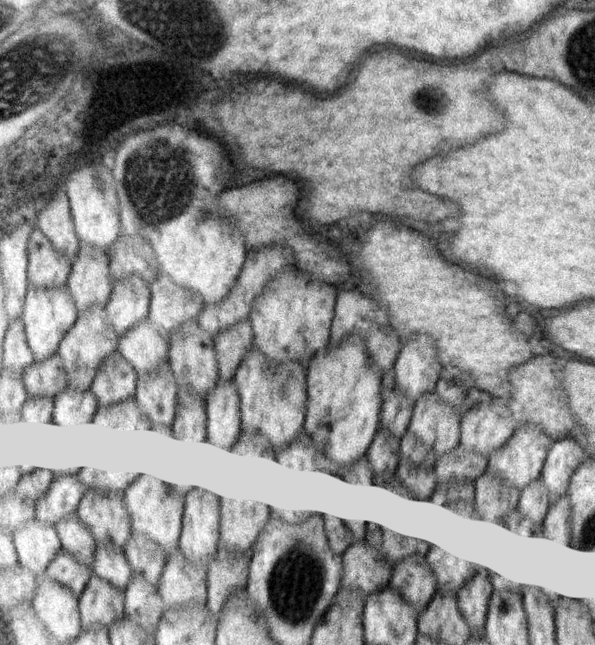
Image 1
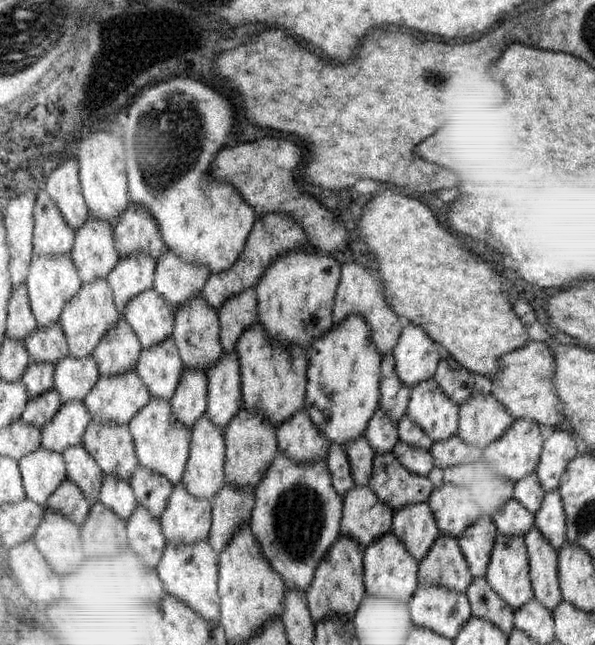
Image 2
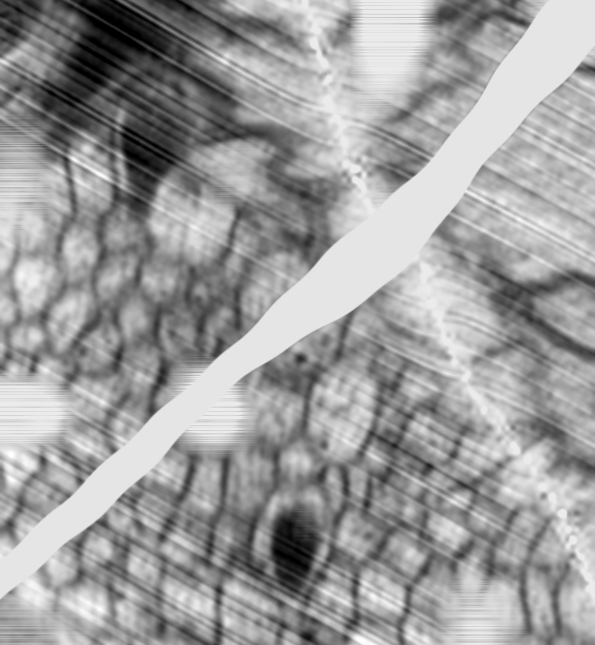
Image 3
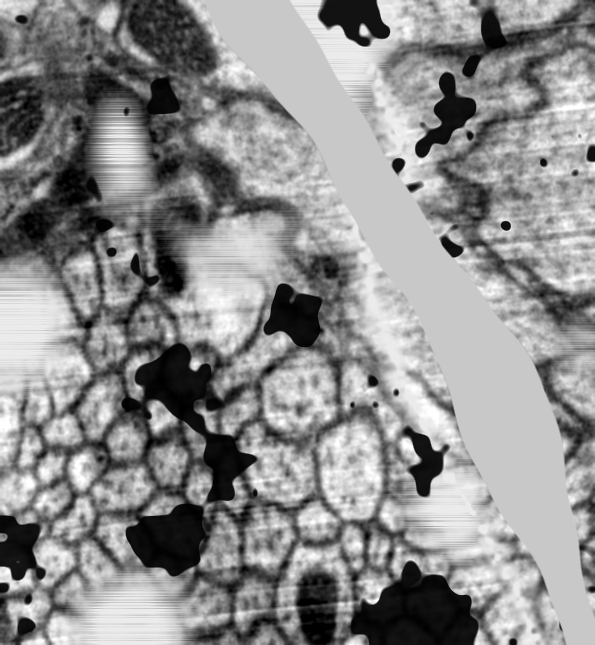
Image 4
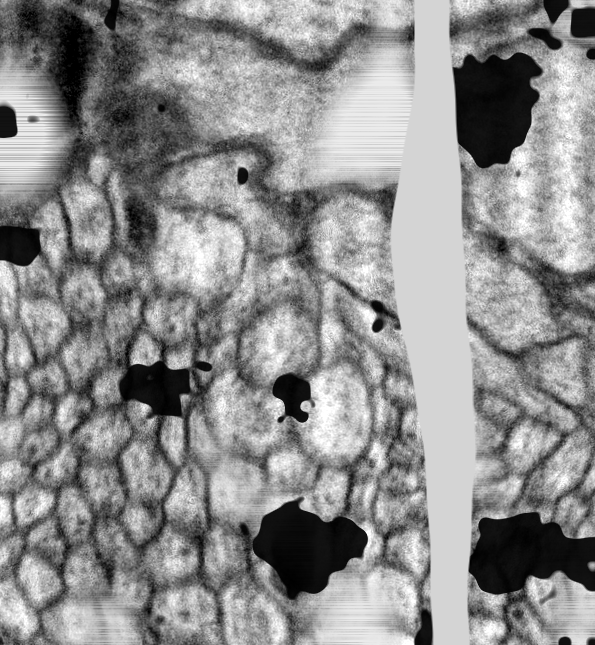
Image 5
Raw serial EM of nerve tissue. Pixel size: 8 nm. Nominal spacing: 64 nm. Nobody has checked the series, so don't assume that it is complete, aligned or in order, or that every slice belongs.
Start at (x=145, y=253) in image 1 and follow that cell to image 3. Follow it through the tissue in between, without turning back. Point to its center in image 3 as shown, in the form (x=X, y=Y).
(x=122, y=232)

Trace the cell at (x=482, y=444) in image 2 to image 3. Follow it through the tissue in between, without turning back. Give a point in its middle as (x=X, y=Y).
(x=482, y=449)

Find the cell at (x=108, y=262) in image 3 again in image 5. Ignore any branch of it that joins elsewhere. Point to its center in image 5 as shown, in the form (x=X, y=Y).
(x=125, y=317)

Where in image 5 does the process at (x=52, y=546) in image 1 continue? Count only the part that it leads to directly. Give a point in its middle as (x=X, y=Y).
(x=34, y=505)

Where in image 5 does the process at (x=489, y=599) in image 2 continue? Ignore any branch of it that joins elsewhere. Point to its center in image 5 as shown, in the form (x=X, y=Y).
(x=521, y=622)

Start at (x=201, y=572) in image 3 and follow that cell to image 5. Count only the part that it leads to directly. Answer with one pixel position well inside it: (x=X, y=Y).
(x=189, y=613)

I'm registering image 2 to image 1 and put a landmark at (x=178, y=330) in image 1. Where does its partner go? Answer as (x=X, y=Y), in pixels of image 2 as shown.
(x=183, y=292)

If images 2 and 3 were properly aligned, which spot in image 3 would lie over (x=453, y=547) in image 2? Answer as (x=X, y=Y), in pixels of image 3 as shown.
(x=447, y=565)

